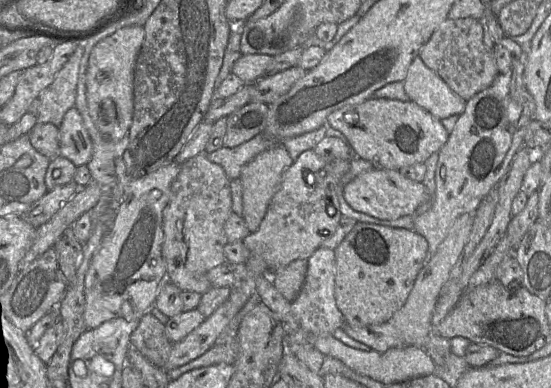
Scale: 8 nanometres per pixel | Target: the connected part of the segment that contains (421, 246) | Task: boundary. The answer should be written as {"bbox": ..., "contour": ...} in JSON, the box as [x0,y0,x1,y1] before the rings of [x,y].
{"bbox":[334,222,429,327],"contour":[[[357,222],[334,252],[336,304],[345,323],[365,327],[389,322],[403,307],[424,267],[429,245],[415,230]]]}

